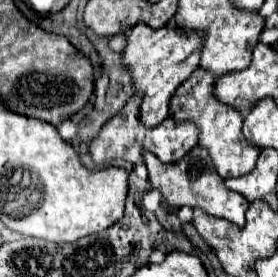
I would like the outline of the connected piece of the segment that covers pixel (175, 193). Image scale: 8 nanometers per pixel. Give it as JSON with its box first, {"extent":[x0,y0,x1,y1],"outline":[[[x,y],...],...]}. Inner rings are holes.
{"extent":[143,146,249,226],"outline":[[[195,146],[181,162],[177,164],[163,164],[155,154],[143,154],[145,166],[149,170],[149,182],[153,188],[161,190],[163,200],[171,208],[201,208],[203,212],[225,218],[229,222],[235,222],[237,226],[245,226],[245,212],[249,208],[249,202],[245,202],[241,196],[233,194],[231,190],[225,190],[223,178],[213,170],[209,154],[201,150],[201,146]]]}

